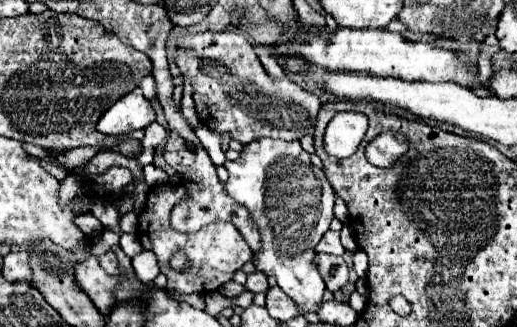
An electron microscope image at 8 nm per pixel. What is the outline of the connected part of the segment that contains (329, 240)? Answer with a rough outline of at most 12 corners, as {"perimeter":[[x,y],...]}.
{"perimeter":[[326,231],[316,253],[344,255],[340,233]]}

